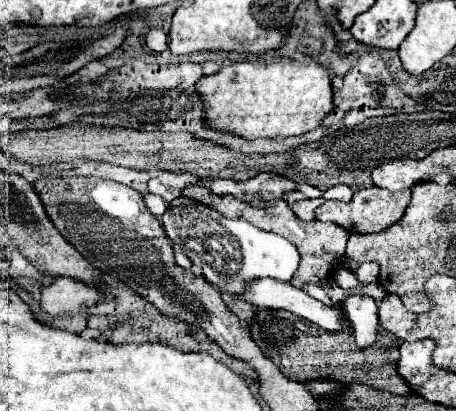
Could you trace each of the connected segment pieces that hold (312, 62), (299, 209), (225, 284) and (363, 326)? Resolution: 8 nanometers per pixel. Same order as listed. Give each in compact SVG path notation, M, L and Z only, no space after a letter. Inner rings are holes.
M301 33L305 61L239 61L223 67L219 73L205 75L197 81L197 89L205 101L205 121L221 131L241 135L245 139L299 135L321 125L333 109L333 85L329 67L321 63L323 39Z
M319 197L319 199L303 199L303 201L295 201L295 203L291 205L291 211L293 211L299 219L303 219L303 221L313 221L313 219L315 219L313 211L315 211L321 203L323 203L321 197Z
M173 199L163 213L163 227L167 237L185 251L185 255L203 271L203 277L209 283L233 295L237 295L243 281L251 277L275 277L289 281L299 265L299 251L285 237L257 229L249 221L227 219L195 199Z
M349 295L341 301L341 307L353 325L357 345L361 349L373 345L375 343L375 329L379 327L375 301L371 297L363 297L363 295Z

